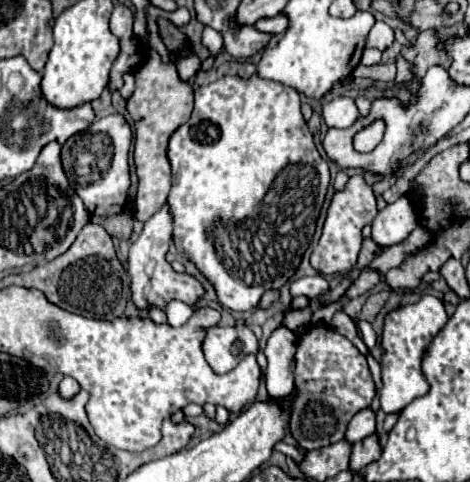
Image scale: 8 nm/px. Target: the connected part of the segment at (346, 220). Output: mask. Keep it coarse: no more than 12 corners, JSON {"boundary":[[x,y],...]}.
{"boundary":[[361,175],[327,211],[311,255],[321,275],[351,271],[361,229],[377,215]]}

